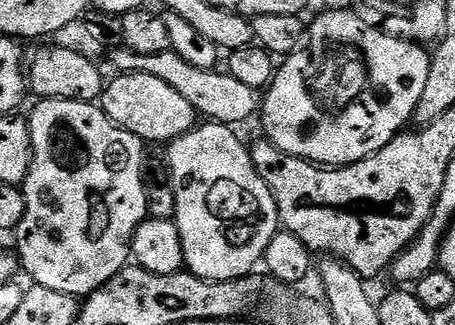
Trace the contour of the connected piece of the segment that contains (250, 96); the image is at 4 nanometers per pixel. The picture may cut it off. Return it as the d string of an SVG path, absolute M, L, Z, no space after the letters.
M123 47L113 50L112 57L119 74L143 73L156 75L156 79L164 79L168 87L173 87L180 95L184 95L184 99L188 99L188 103L192 103L195 114L202 116L203 113L207 122L239 127L238 125L244 124L253 113L255 116L259 112L263 94L245 83L240 83L240 79L236 79L229 71L218 73L217 68L192 67L192 63L180 59L180 55L173 51L160 55L136 55Z

